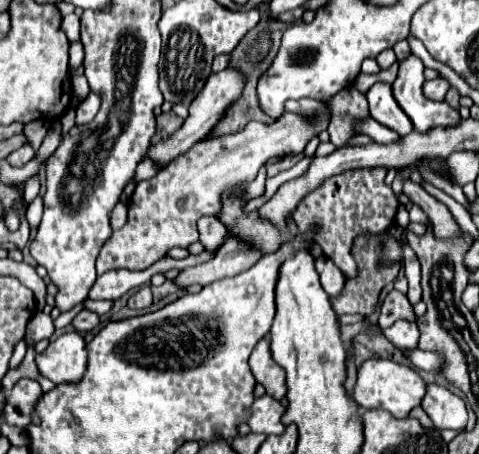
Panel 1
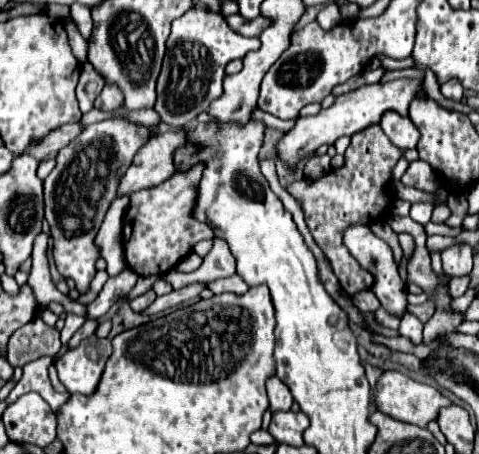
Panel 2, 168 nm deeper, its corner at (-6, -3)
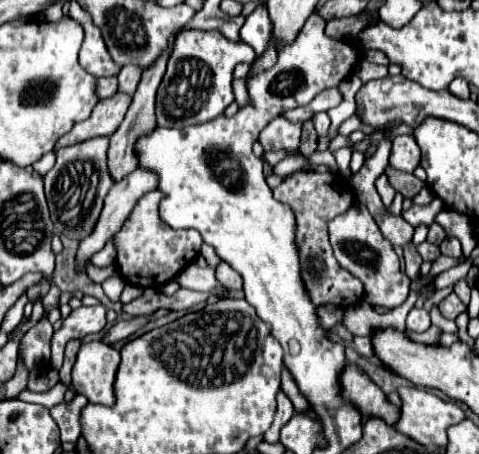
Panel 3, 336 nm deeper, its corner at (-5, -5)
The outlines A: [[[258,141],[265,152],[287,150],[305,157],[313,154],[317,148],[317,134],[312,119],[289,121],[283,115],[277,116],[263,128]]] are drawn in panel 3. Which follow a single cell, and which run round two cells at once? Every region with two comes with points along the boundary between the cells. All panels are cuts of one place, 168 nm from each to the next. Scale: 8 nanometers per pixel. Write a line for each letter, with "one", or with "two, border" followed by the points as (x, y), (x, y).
A: two, border (304, 121), (299, 143), (300, 152)

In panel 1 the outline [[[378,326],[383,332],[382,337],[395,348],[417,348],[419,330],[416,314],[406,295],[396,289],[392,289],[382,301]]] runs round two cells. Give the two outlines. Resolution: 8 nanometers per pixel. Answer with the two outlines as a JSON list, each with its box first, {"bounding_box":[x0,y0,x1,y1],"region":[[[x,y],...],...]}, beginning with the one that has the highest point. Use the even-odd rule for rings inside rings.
[{"bounding_box":[378,289,417,330],"region":[[[392,289],[386,295],[385,300],[382,301],[378,326],[381,330],[384,330],[393,325],[395,321],[399,321],[399,319],[417,322],[416,314],[412,310],[412,304],[408,302],[406,295]]]},{"bounding_box":[382,319,419,349],"region":[[[399,319],[393,325],[382,330],[382,337],[395,348],[415,349],[418,345],[419,330],[417,322]]]}]

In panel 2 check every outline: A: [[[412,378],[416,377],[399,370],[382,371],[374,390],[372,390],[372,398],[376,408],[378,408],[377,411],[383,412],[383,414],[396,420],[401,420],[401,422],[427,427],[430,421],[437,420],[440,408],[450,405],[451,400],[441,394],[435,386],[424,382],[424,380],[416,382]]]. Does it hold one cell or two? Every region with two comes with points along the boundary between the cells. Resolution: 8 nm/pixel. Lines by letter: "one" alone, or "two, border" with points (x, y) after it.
A: one

